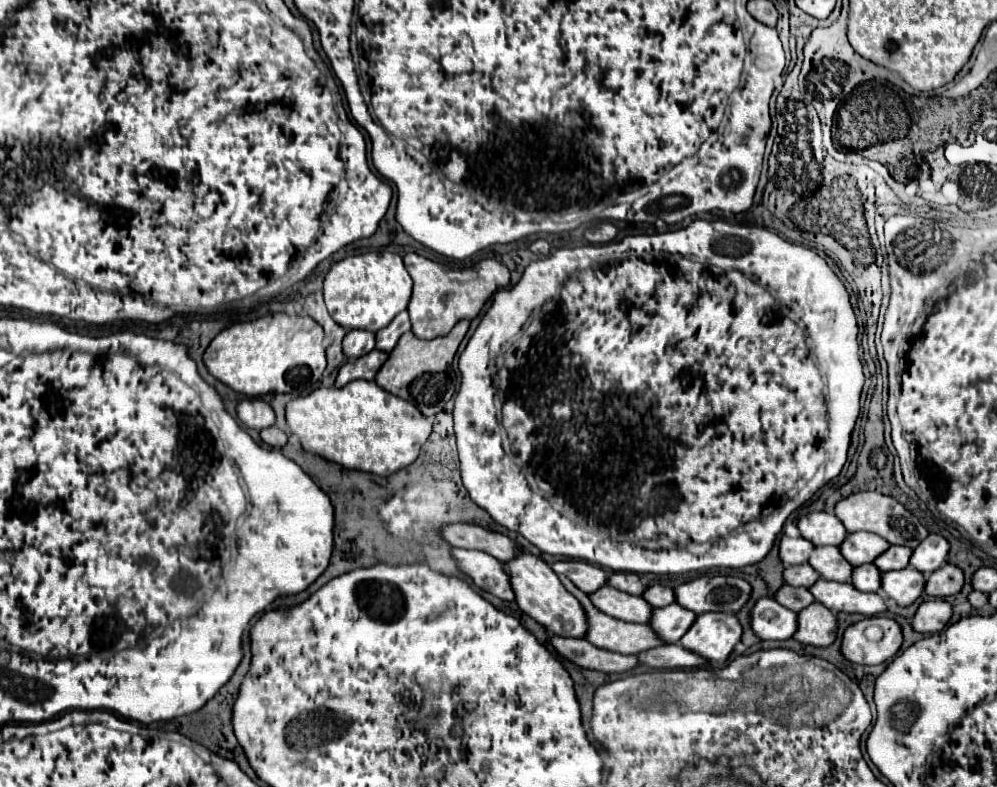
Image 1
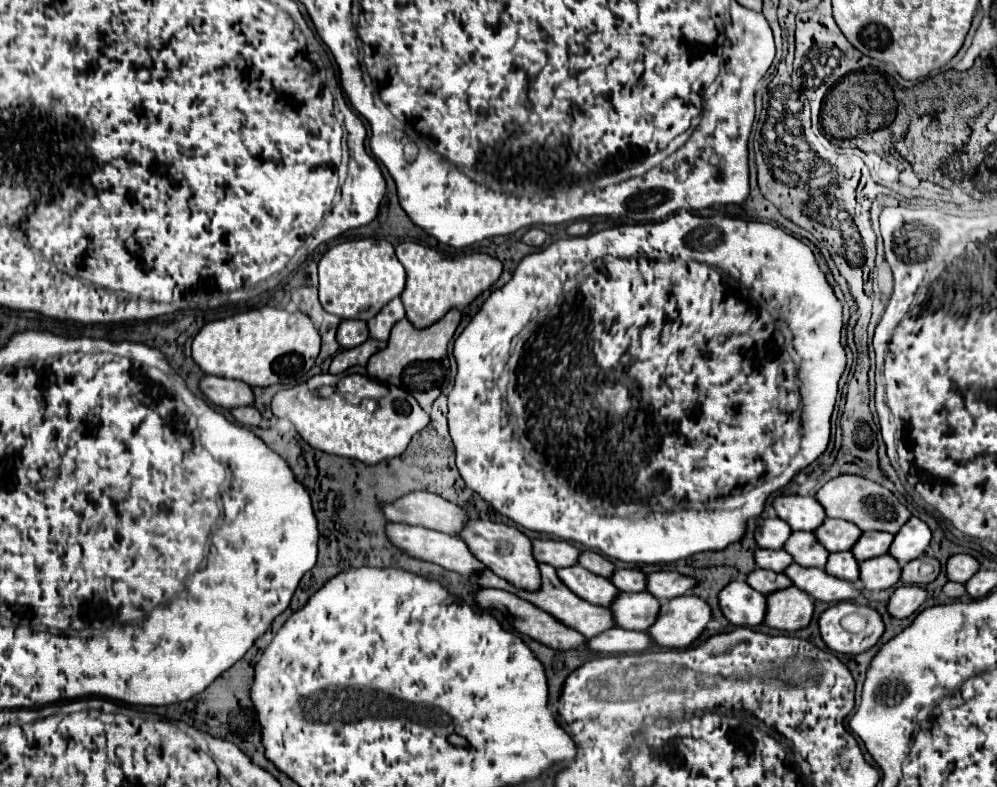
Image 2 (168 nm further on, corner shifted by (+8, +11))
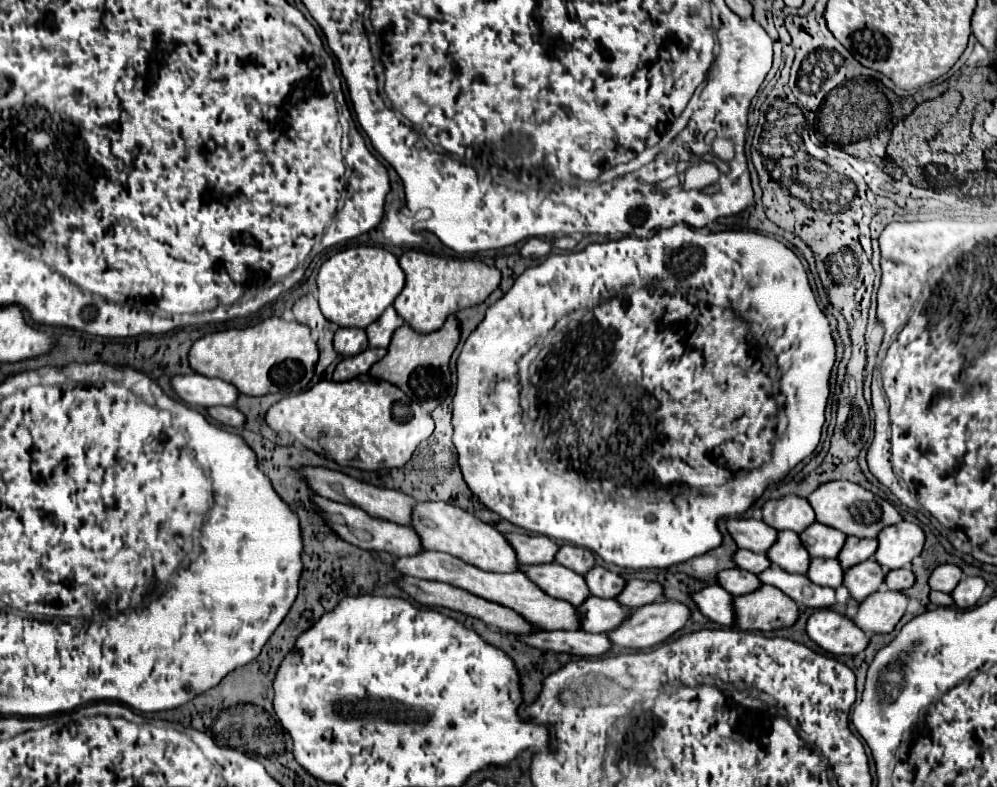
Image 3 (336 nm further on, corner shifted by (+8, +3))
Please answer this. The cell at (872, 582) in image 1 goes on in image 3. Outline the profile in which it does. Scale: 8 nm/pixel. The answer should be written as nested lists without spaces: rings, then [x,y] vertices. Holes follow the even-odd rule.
[[[811,560],[807,576],[819,586],[839,588],[843,584],[843,574],[845,570],[837,560]]]

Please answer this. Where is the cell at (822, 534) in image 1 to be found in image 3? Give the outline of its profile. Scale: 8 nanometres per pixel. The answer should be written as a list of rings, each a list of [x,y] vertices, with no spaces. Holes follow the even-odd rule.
[[[783,496],[765,502],[763,522],[775,530],[793,530],[801,534],[805,528],[809,528],[809,524],[815,522],[815,512],[805,498]]]

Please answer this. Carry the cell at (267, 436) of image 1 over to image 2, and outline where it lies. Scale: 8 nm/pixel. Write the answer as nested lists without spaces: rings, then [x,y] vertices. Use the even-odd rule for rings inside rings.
[[[239,406],[239,408],[233,408],[231,410],[233,418],[239,422],[239,424],[249,424],[249,426],[259,426],[261,422],[261,414],[257,412],[257,408],[253,406]]]

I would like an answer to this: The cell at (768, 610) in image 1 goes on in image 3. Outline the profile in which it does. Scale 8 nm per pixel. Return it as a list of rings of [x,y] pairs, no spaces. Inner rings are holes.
[[[707,586],[701,592],[693,594],[693,600],[697,602],[699,610],[709,620],[713,620],[713,622],[717,622],[717,624],[721,624],[725,628],[733,628],[735,626],[735,610],[733,610],[735,596],[725,592],[725,588]]]

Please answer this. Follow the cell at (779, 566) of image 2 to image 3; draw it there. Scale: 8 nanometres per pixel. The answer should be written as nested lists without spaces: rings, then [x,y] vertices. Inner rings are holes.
[[[737,550],[735,562],[741,570],[753,572],[753,574],[761,574],[763,570],[771,568],[771,562],[767,560],[765,554],[755,554],[755,552],[747,552],[747,550]]]

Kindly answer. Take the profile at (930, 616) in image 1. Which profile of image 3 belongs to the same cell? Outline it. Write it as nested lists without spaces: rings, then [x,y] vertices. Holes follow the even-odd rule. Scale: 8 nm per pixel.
[[[879,590],[859,604],[859,612],[853,618],[855,624],[869,632],[891,632],[907,610],[909,598],[903,592]]]

